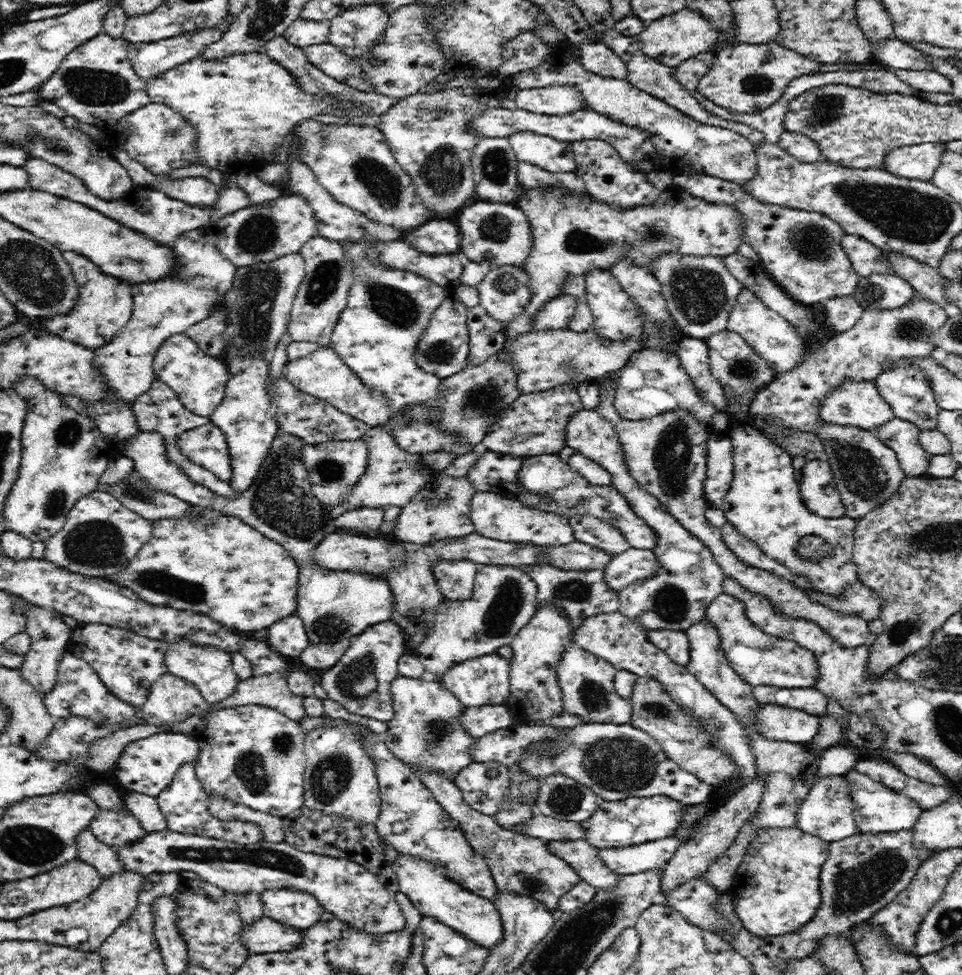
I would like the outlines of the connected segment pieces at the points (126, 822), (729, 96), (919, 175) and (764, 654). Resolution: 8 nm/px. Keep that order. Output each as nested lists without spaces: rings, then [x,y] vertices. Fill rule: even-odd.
[[[123,790],[119,792],[122,797],[122,806],[98,808],[88,825],[99,840],[113,848],[118,844],[138,840],[146,834],[140,819],[136,818],[136,815],[126,806]]]
[[[772,42],[762,44],[762,46],[740,44],[734,48],[724,48],[715,53],[715,60],[712,68],[700,79],[697,89],[710,102],[717,104],[720,108],[726,109],[733,115],[757,115],[760,112],[768,110],[785,91],[785,88],[799,76],[806,76],[820,72],[822,63],[812,60],[799,52],[794,52],[781,44]]]
[[[943,142],[905,144],[890,148],[884,154],[880,168],[906,179],[930,181],[942,156]]]
[[[720,593],[709,604],[706,615],[720,630],[726,658],[734,672],[748,685],[772,685],[785,689],[814,688],[820,682],[822,665],[812,649],[798,644],[792,639],[773,636],[750,620],[746,605],[737,596]]]

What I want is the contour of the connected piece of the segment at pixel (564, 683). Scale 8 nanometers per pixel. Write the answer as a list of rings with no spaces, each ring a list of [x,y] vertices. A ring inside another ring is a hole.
[[[573,644],[557,664],[557,685],[561,694],[560,714],[580,718],[582,723],[628,724],[634,716],[630,699],[616,690],[617,668],[596,655],[578,650]]]

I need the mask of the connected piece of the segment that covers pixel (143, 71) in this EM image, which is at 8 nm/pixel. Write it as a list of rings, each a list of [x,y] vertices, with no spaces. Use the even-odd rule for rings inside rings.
[[[228,11],[226,12],[226,16],[222,16],[220,21],[216,22],[215,25],[196,27],[192,30],[170,36],[170,38],[158,40],[158,42],[129,43],[128,59],[130,59],[134,72],[146,80],[149,76],[164,72],[170,67],[184,64],[186,61],[192,60],[198,55],[202,55],[202,52],[206,52],[212,44],[224,38],[226,32],[230,30],[230,26],[234,23],[234,20],[235,14]]]

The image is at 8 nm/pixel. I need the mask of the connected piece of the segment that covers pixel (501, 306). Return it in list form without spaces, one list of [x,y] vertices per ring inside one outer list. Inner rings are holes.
[[[494,264],[476,287],[480,305],[504,322],[522,312],[529,300],[525,270],[516,265]]]

